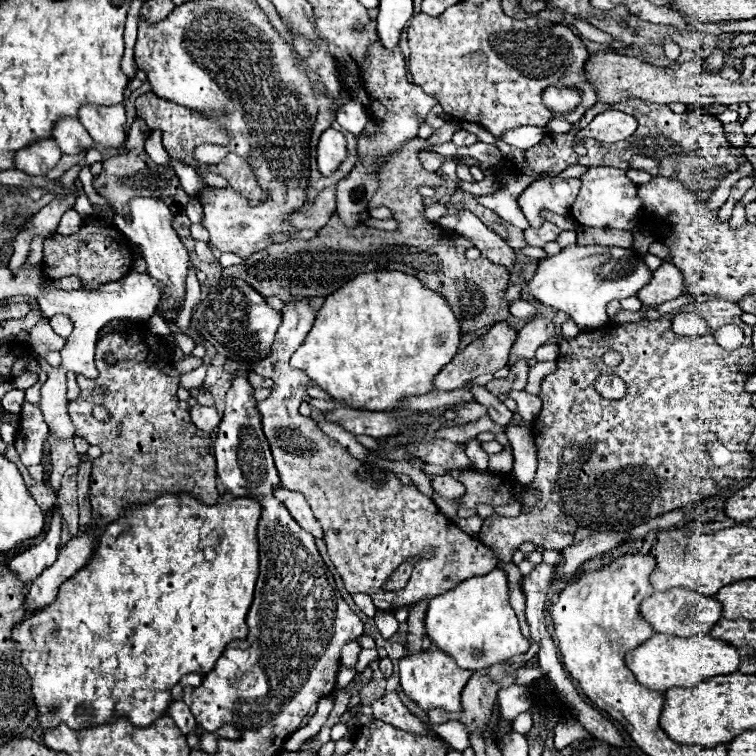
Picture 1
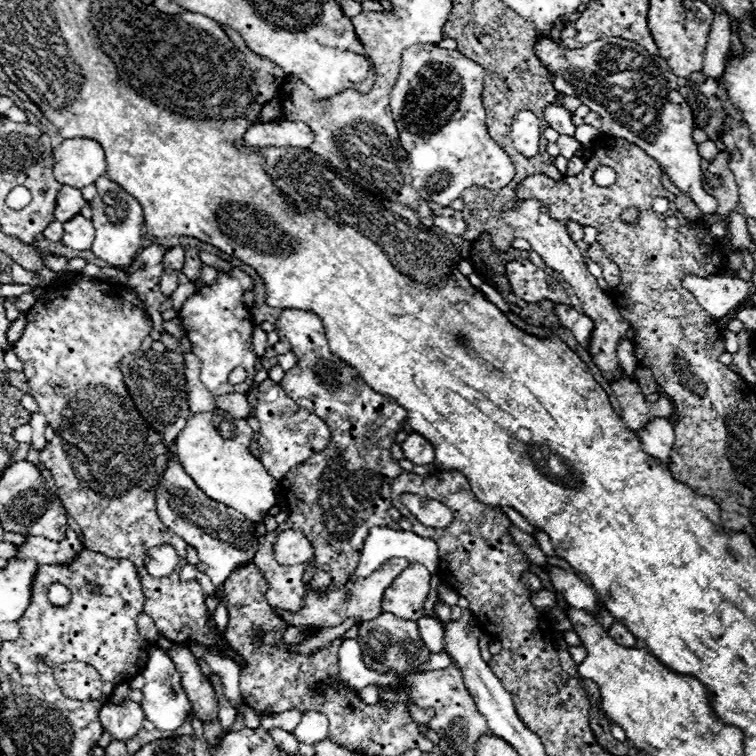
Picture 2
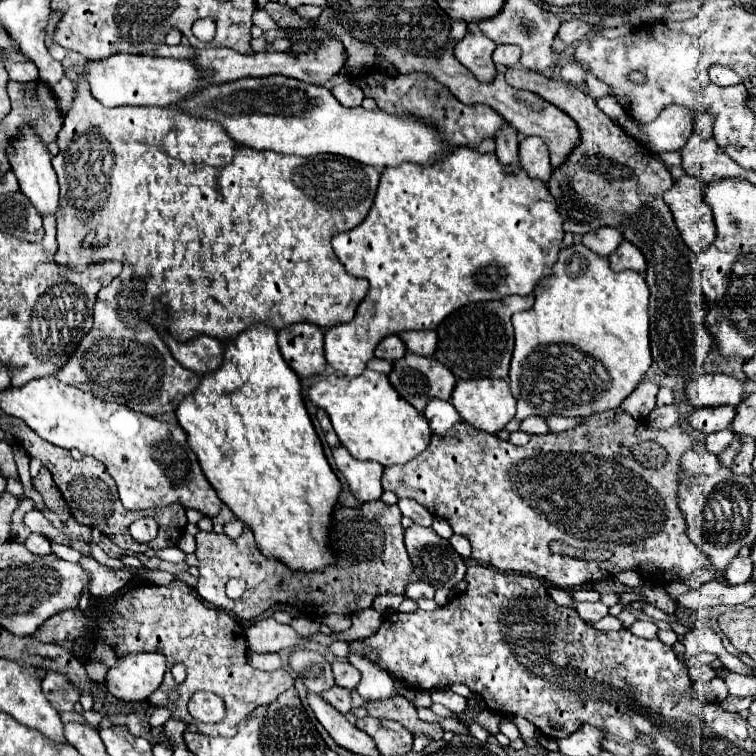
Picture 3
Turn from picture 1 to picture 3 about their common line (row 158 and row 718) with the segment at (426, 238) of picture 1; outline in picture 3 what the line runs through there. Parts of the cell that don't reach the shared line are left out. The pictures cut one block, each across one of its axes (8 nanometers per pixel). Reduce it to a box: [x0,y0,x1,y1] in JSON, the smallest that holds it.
[364,694,444,740]

